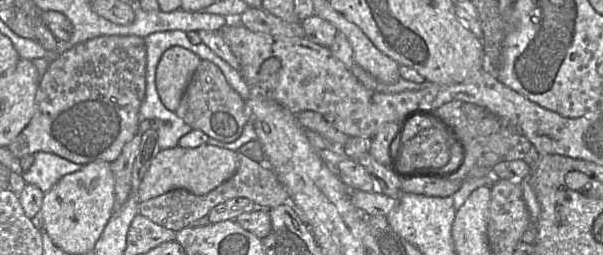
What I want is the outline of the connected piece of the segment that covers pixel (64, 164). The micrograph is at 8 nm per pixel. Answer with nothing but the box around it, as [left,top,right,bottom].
[20,152,83,194]

